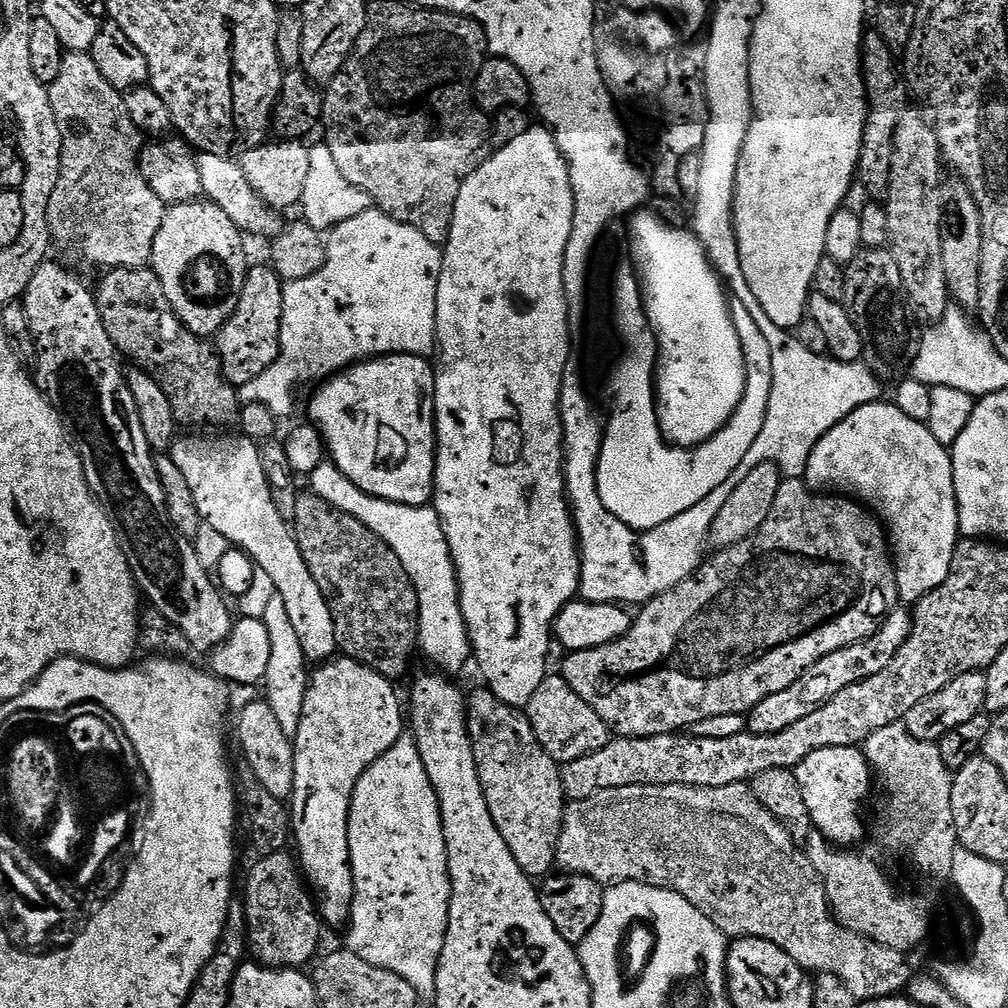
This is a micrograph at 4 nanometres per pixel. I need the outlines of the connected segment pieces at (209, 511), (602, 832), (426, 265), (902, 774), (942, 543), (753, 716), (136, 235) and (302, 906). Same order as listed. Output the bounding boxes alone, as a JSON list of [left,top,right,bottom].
[[170,434,338,661],[556,783,912,1002],[238,142,444,418],[862,722,958,877],[803,403,961,606],[746,607,912,734],[48,52,166,270],[242,851,322,970]]

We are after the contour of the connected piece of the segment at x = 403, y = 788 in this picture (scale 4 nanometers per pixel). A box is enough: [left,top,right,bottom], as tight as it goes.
[346,734,452,998]

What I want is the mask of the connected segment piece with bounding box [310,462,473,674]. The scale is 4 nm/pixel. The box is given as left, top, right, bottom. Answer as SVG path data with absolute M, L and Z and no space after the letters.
M325 462L310 477L310 491L318 494L330 506L341 508L346 514L356 516L406 566L406 574L410 574L410 582L414 582L414 590L418 594L420 607L420 639L419 651L433 664L433 669L444 674L460 672L464 663L473 659L472 643L468 637L468 627L460 609L460 582L456 579L456 567L446 542L446 534L440 525L440 515L435 507L406 506L395 504L389 500L376 500L370 494L358 490L350 478L342 474L335 464Z

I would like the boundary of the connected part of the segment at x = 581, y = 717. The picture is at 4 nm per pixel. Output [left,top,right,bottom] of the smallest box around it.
[526,675,610,766]

